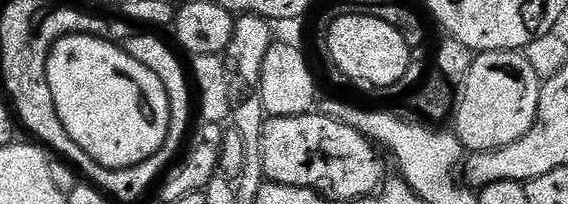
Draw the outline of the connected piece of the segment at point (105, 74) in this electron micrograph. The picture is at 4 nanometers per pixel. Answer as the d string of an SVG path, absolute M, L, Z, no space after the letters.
M90 34L60 38L47 60L47 84L67 136L103 168L131 168L155 156L165 143L169 131L167 92L159 76L127 56L118 43Z

